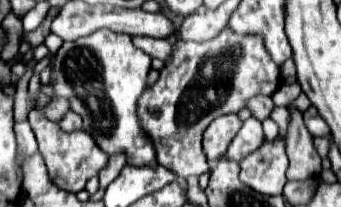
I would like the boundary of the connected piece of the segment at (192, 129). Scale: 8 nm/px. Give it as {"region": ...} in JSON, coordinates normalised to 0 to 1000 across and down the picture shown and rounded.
{"region":[[[666,135],[607,203],[519,193],[507,280],[472,338],[466,386],[408,483],[419,618],[449,638],[460,783],[525,860],[613,831],[619,812],[589,715],[589,638],[636,560],[701,541],[736,464],[795,464],[818,406],[818,319],[789,280],[760,174],[695,174]]]}

